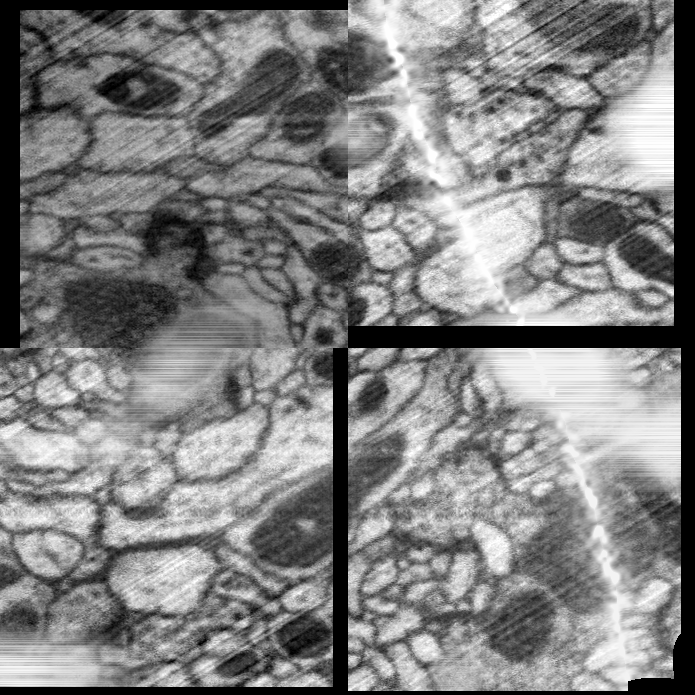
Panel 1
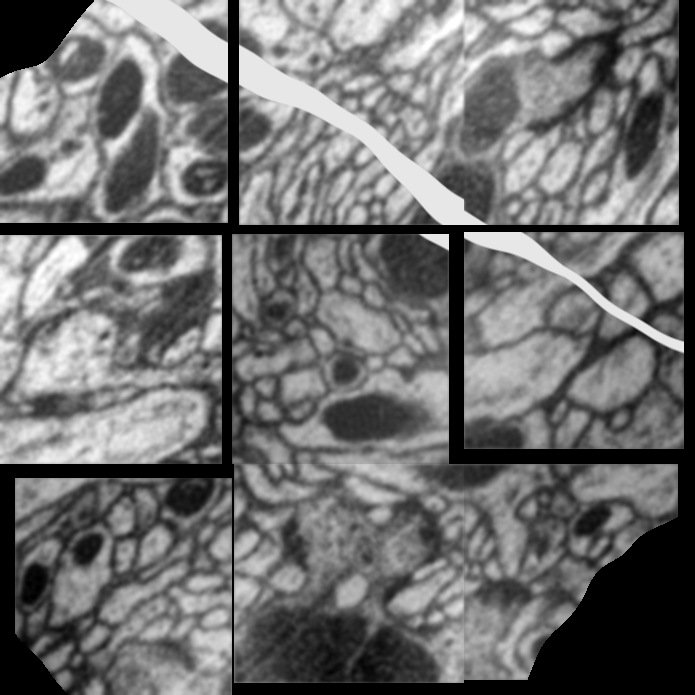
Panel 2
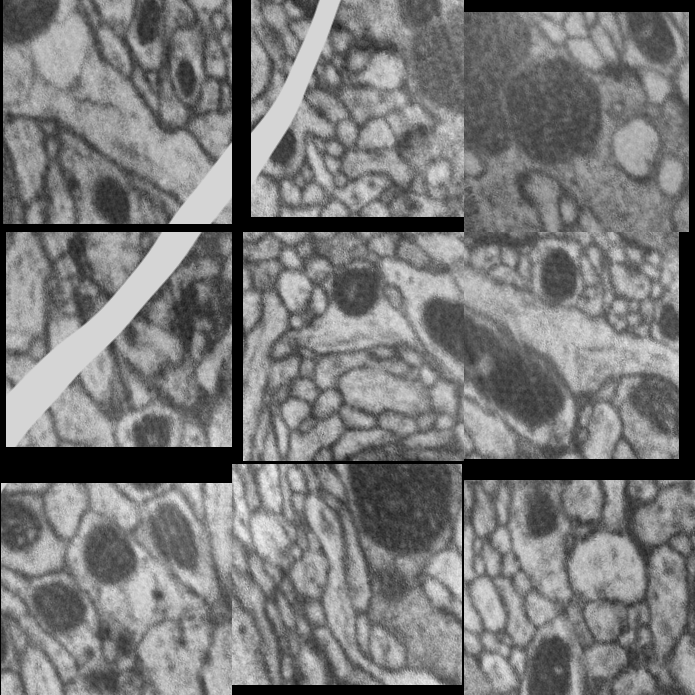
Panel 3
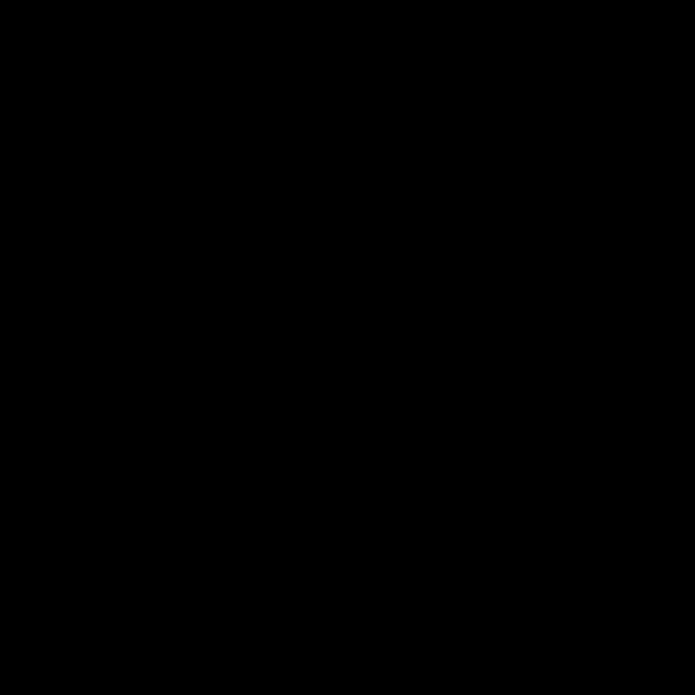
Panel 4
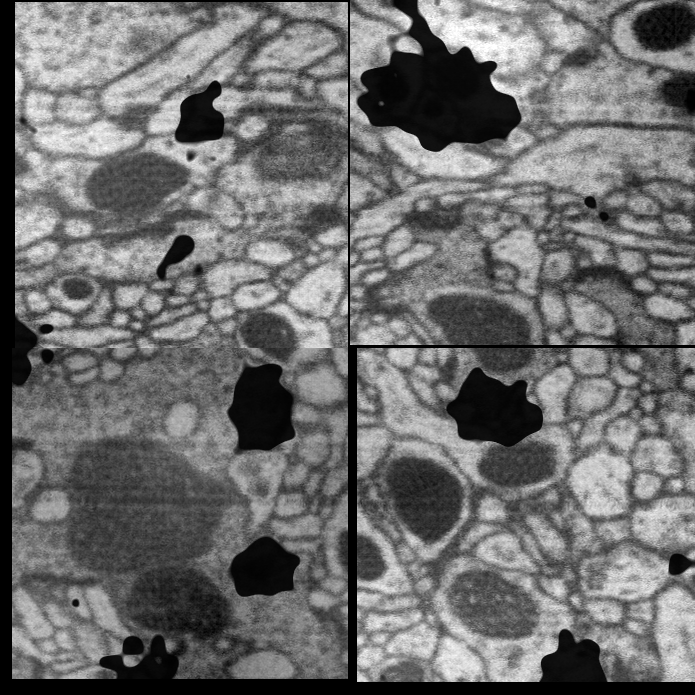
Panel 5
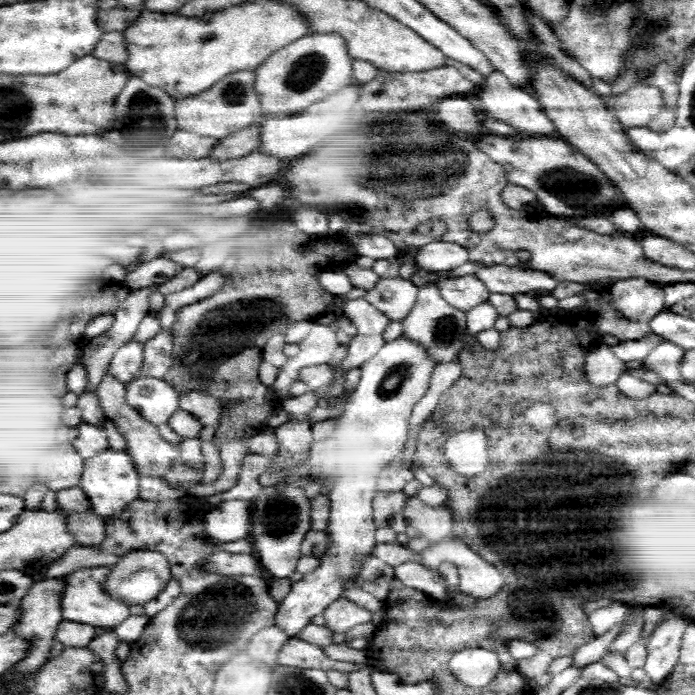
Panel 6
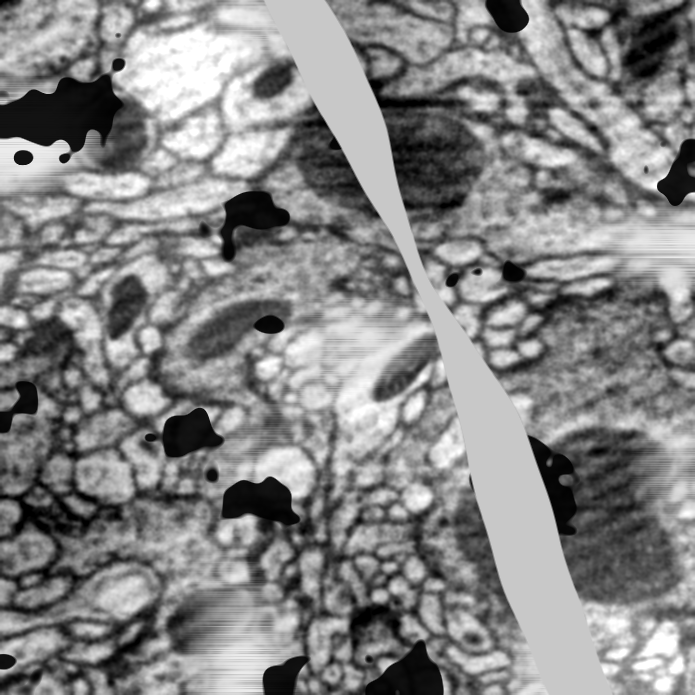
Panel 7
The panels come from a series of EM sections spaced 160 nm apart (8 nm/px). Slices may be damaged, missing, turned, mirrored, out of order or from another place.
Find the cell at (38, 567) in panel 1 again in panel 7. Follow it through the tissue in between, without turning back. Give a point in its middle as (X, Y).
(104, 474)

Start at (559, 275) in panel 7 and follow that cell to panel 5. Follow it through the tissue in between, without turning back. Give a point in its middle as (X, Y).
(218, 281)

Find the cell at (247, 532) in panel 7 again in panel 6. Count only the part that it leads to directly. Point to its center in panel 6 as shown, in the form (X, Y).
(229, 521)

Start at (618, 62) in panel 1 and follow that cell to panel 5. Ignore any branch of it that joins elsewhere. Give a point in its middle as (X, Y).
(133, 95)

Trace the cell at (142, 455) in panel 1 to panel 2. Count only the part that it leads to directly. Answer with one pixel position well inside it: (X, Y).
(575, 304)

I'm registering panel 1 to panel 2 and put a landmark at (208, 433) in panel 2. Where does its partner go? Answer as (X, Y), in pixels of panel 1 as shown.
(473, 301)

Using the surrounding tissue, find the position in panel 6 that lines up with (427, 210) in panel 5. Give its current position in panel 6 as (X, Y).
(269, 213)

